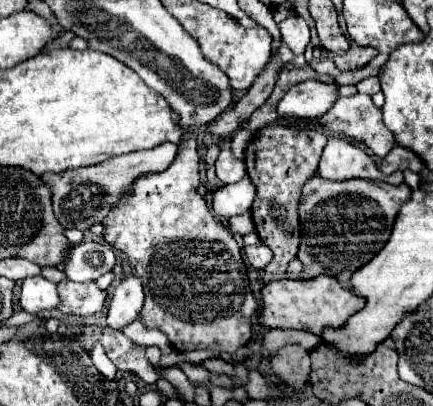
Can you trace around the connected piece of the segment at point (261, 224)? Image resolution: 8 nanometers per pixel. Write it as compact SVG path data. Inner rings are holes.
M266 125L262 127L246 147L244 163L248 177L256 185L256 199L252 203L252 219L256 233L274 251L274 259L268 263L268 273L284 273L288 261L296 257L300 243L300 223L298 223L298 199L302 185L316 173L326 131L322 127L302 127L302 125Z

